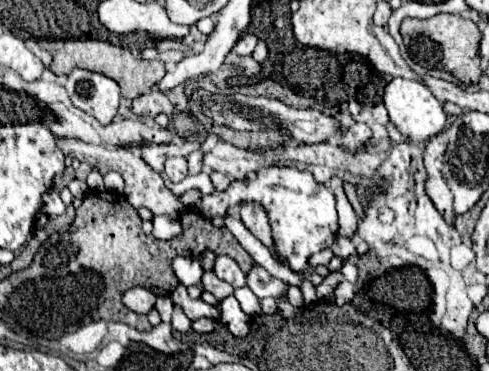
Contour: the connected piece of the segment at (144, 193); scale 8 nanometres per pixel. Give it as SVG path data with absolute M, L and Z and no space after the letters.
M59 136L59 138L55 138L55 140L57 140L57 148L61 148L61 152L63 152L65 156L71 156L71 158L77 158L77 160L81 160L81 162L87 162L87 164L91 164L93 168L97 168L101 174L107 174L109 170L121 172L123 178L125 178L125 196L127 196L127 200L129 200L135 208L145 206L145 208L149 208L153 214L167 214L167 216L171 216L171 218L179 218L179 216L183 214L185 206L179 202L177 196L173 196L173 194L169 192L169 188L163 184L161 176L159 176L157 172L153 172L153 170L137 156L135 150L131 150L131 148L115 148L115 150L111 150L111 148L101 146L101 144L83 142L83 140L71 138L71 136Z

